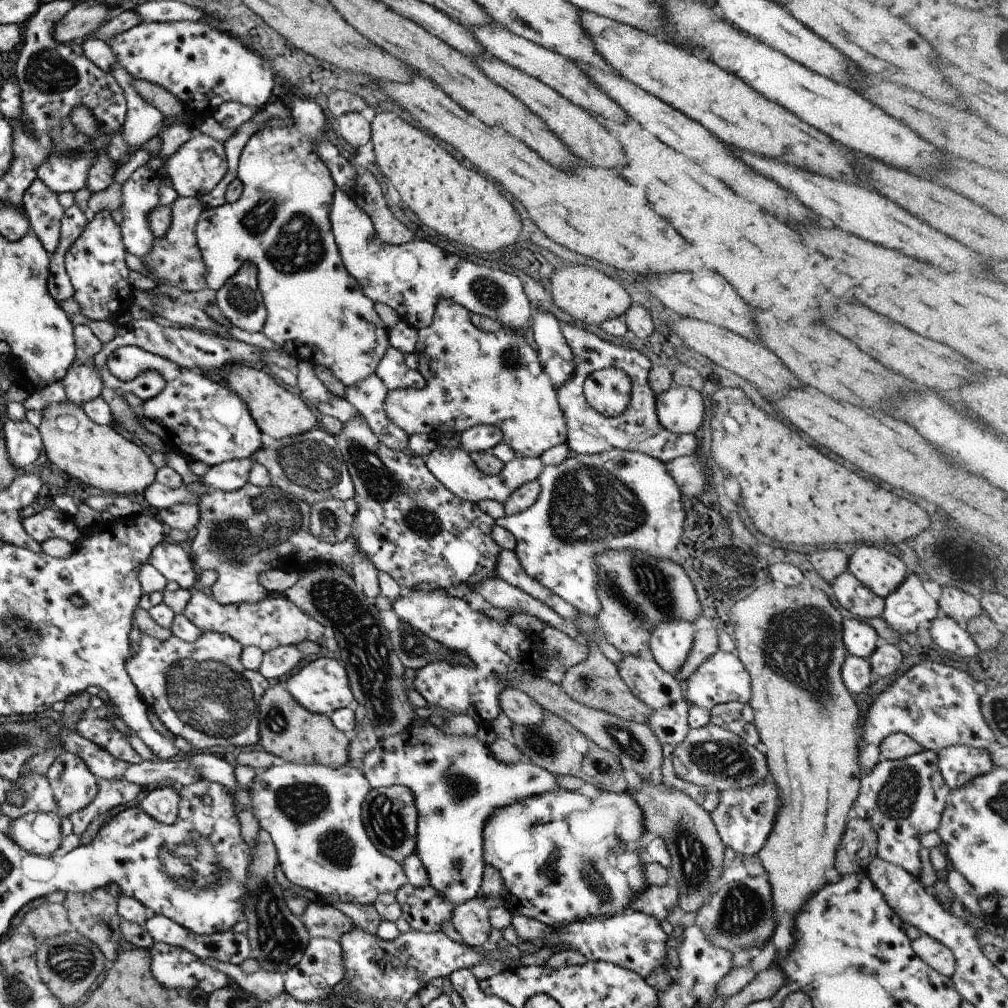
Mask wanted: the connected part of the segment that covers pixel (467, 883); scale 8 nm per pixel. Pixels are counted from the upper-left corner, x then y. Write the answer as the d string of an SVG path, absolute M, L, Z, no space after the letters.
M429 723L410 725L399 734L379 739L361 761L361 772L371 788L399 784L411 792L417 813L416 847L414 854L421 861L428 876L428 884L440 892L454 907L477 897L486 862L484 861L482 830L485 821L498 808L524 798L559 789L555 774L534 765L529 760L505 764L495 760L489 747L474 736L442 734Z

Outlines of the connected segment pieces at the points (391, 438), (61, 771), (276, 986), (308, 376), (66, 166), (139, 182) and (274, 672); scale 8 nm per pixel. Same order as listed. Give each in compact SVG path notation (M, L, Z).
M373 372L363 380L344 390L344 396L359 412L376 439L394 451L406 451L408 434L398 431L383 412L383 399L387 394L383 381Z
M69 751L58 754L45 775L60 817L68 817L87 806L97 792L94 774Z
M204 958L200 961L230 976L239 988L252 994L258 1000L269 1000L284 990L284 978L280 972L258 969L256 972L246 974L239 969L239 965L216 961L212 958Z
M299 361L296 364L296 386L299 389L299 395L302 401L310 409L314 409L321 402L330 402L337 398L331 394L324 386L317 380L312 369L313 365L307 361Z
M93 150L73 155L51 154L39 165L36 177L54 193L73 193L85 187L87 169L95 157Z
M141 165L122 185L120 235L124 249L139 258L150 249L154 237L147 228L146 216L158 205L159 179L161 176Z
M295 645L280 646L263 653L257 672L274 683L279 676L286 676L291 670L299 668L305 656L306 654L301 653Z

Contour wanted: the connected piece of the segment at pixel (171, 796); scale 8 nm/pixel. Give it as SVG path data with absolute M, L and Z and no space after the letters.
M156 787L139 802L139 808L152 819L163 824L171 824L176 819L180 794L172 787Z

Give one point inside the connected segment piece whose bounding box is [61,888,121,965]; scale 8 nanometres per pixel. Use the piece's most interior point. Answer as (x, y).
(93, 915)

